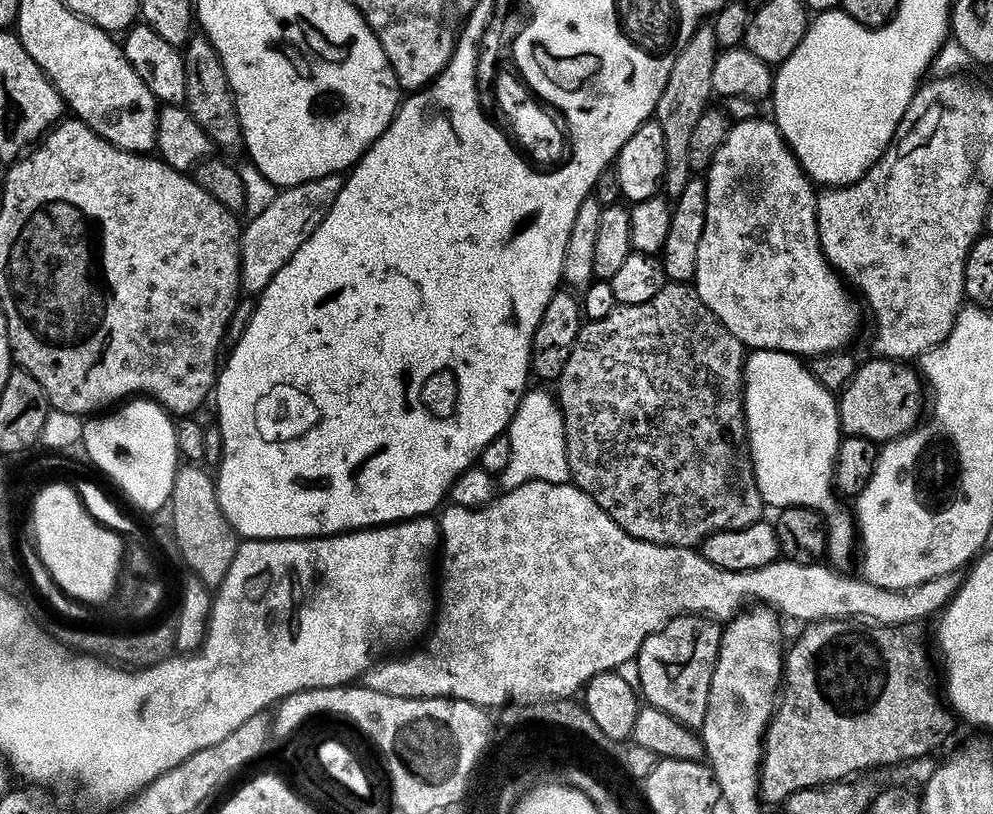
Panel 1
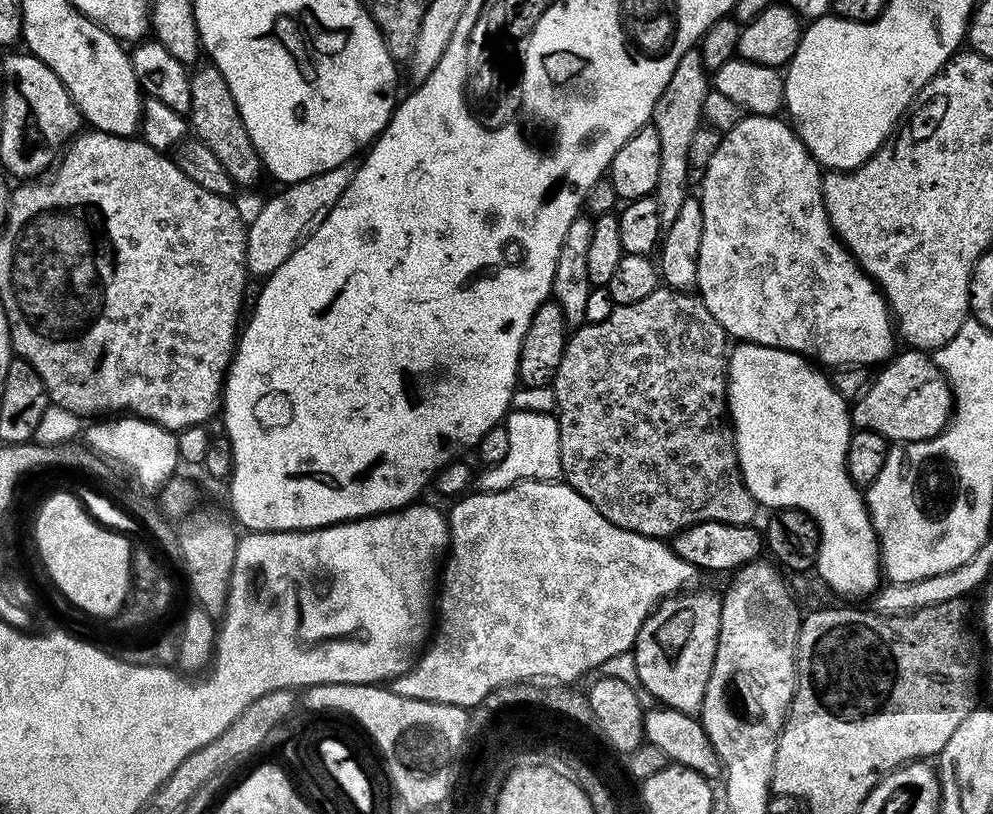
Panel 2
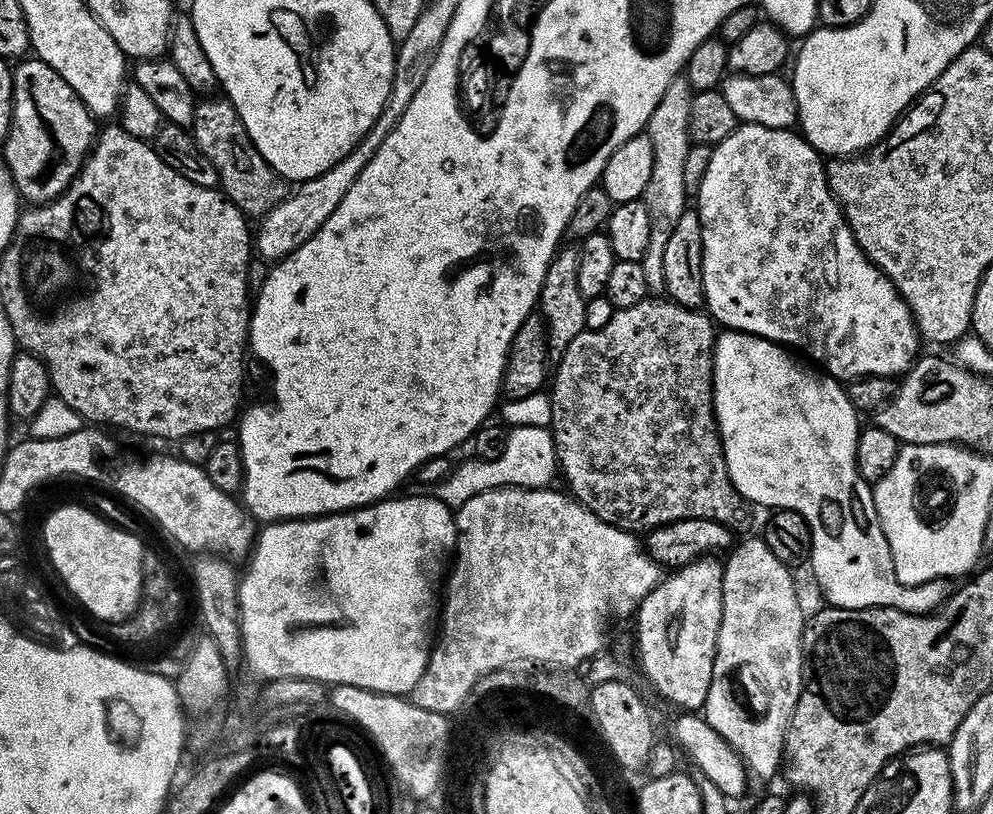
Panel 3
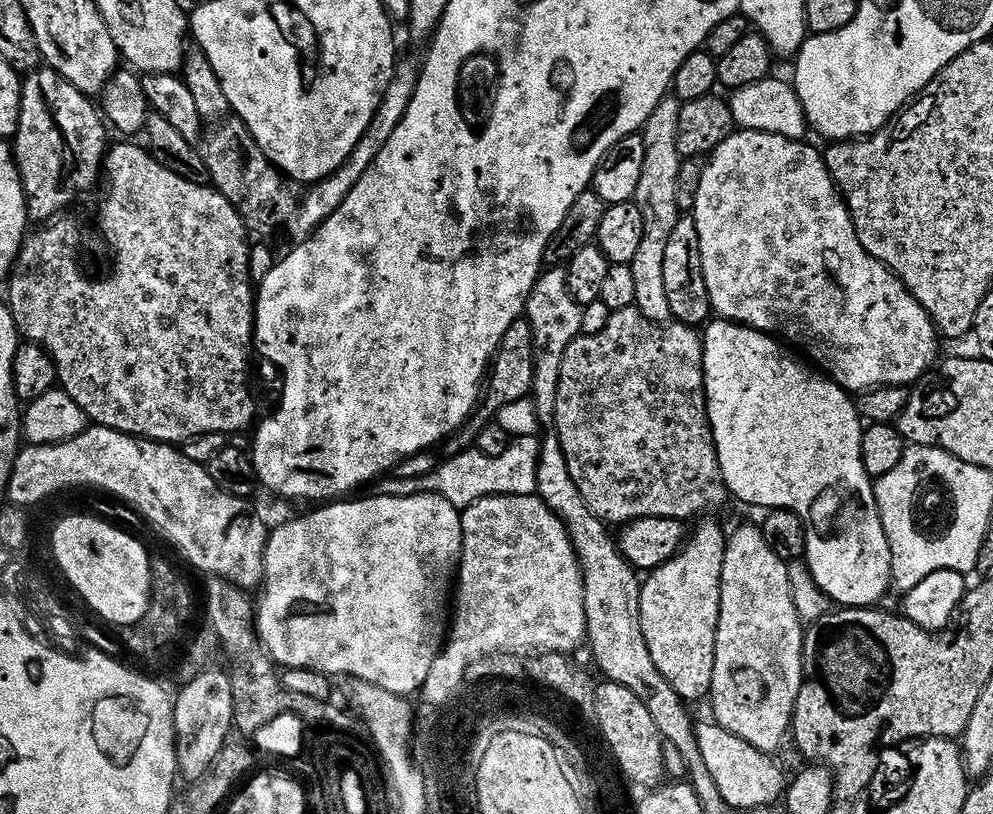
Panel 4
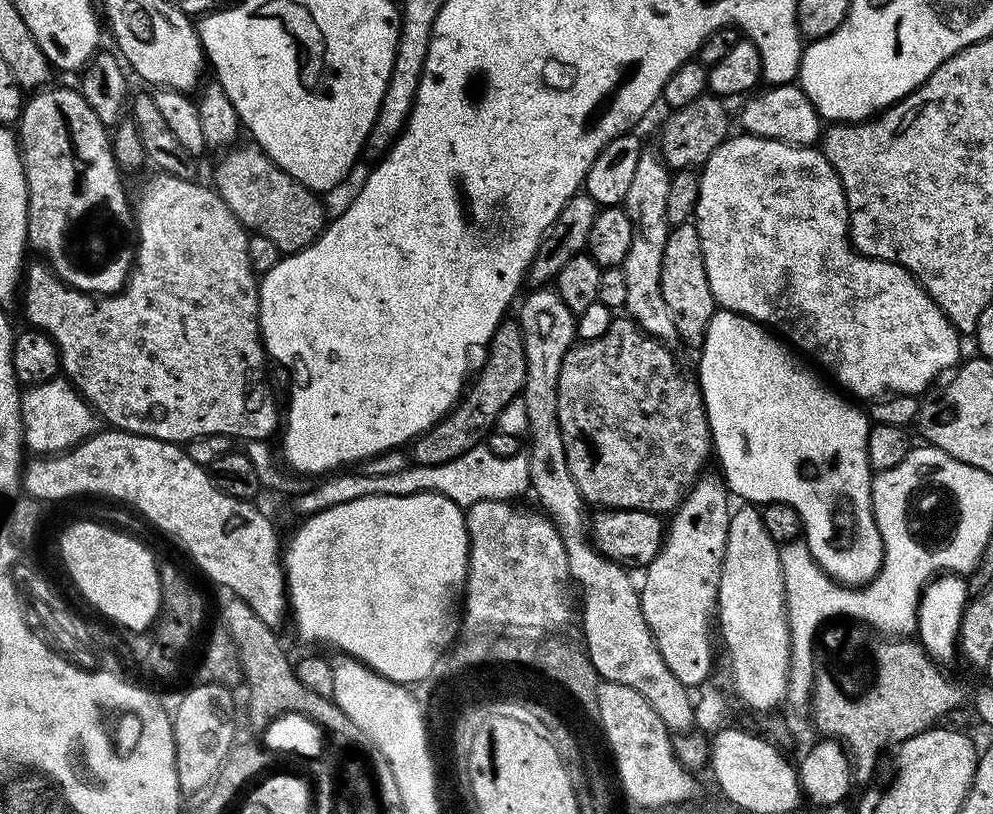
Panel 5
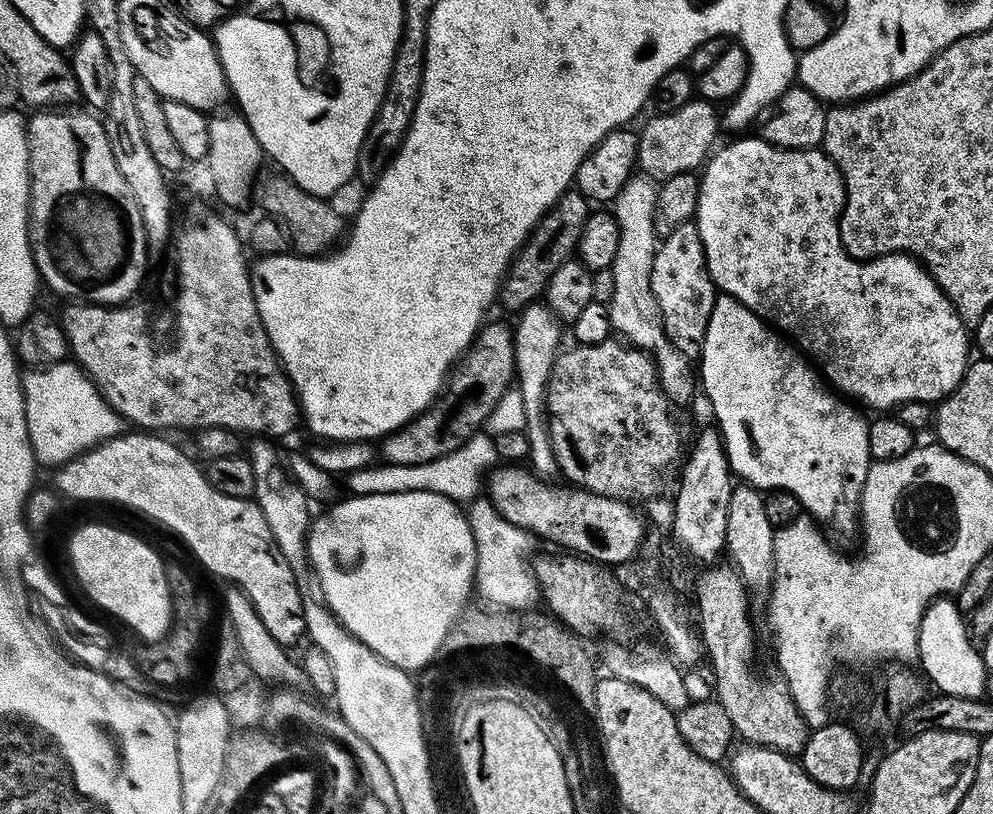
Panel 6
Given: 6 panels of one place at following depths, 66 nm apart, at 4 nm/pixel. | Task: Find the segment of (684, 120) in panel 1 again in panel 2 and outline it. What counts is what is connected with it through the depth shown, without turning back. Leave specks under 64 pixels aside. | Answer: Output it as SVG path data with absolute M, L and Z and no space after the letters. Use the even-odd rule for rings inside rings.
M693 50L682 54L678 66L674 66L674 74L670 74L670 82L666 82L666 90L662 90L662 98L652 111L651 127L658 130L658 142L662 146L662 163L658 165L658 184L654 193L658 204L661 229L668 229L670 222L678 218L678 210L682 210L682 202L689 199L688 155L690 141L702 127L706 94L710 91L710 73L704 69L704 57Z

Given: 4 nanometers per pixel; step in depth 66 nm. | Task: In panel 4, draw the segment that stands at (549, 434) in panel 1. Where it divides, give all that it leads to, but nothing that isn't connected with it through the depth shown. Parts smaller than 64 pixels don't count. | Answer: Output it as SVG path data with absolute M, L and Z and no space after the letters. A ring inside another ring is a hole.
M537 435L513 437L504 454L490 457L482 454L475 446L453 453L439 461L430 472L420 472L418 476L384 476L371 485L371 493L376 496L410 497L418 493L434 493L444 497L458 510L474 503L478 498L512 493L533 495L536 491L537 458L540 441Z

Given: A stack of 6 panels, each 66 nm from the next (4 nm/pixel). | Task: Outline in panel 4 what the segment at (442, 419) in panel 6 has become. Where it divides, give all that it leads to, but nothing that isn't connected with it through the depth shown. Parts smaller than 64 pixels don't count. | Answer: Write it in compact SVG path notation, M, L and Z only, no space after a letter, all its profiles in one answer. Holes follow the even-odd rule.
M521 318L510 322L510 330L506 330L506 334L502 334L502 342L486 376L486 387L483 389L482 395L468 421L443 441L442 448L446 450L444 452L453 454L473 447L478 430L482 430L482 426L490 423L495 417L496 411L506 402L518 402L518 398L528 396L532 391L533 382L534 342L532 341L528 321Z

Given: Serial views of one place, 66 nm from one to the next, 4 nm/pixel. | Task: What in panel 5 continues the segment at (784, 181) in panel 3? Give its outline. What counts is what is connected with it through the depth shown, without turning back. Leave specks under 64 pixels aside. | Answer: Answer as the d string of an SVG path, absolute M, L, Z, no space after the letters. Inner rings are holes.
M733 135L720 144L718 150L714 150L714 154L710 154L710 158L702 165L700 193L694 217L698 238L702 242L702 258L706 262L706 278L710 282L710 290L717 305L749 316L777 333L785 332L789 336L787 339L793 345L796 343L802 351L809 352L837 380L835 383L845 393L853 392L853 394L848 393L853 397L880 398L885 394L921 394L920 392L924 391L927 393L929 391L927 388L943 372L951 373L961 363L961 333L957 332L955 326L946 318L946 314L937 306L934 298L930 298L930 294L926 294L922 285L902 266L885 260L871 260L869 256L859 255L852 247L848 231L848 206L844 202L844 187L819 147L783 144L770 138L739 135Z

